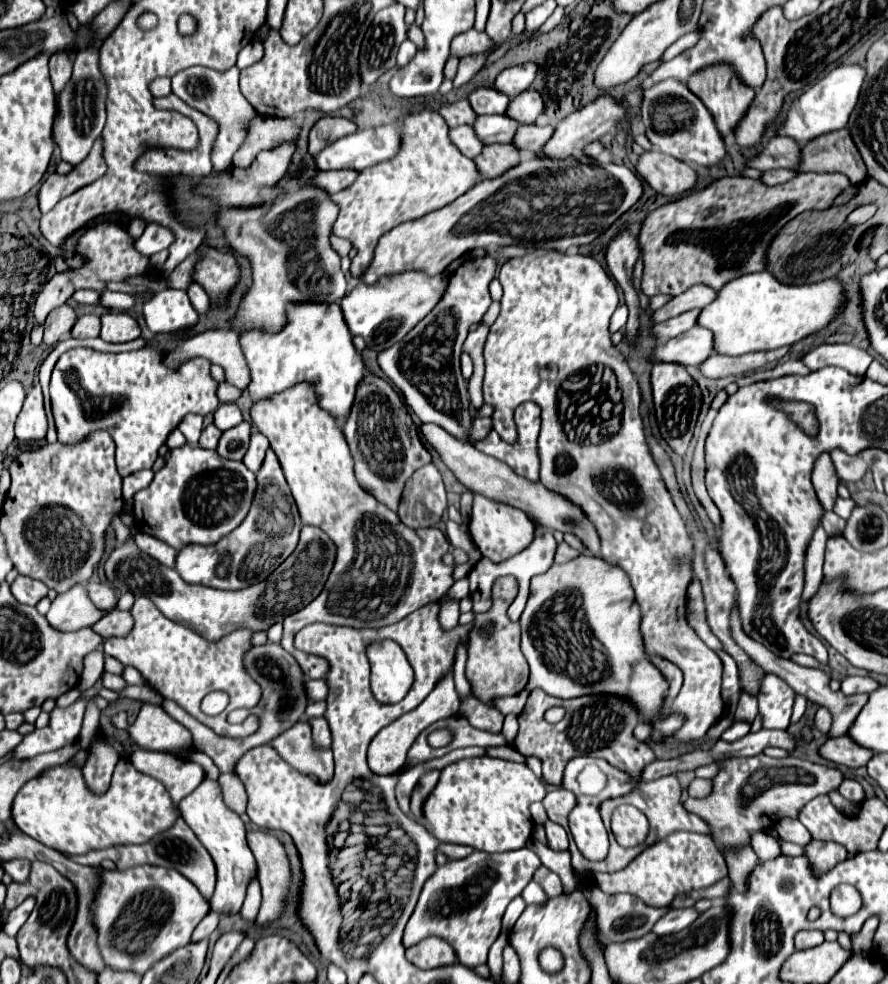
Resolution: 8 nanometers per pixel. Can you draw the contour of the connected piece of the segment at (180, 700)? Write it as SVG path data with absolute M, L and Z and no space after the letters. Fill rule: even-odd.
M138 597L130 613L134 617L132 631L124 637L108 637L106 655L116 657L122 665L136 667L152 689L156 689L164 699L176 701L184 711L192 713L214 733L228 737L246 737L256 731L258 719L254 715L250 715L240 725L230 725L226 721L226 715L232 709L252 709L260 701L260 685L248 675L244 667L244 655L252 647L252 631L236 629L224 635L224 639L210 643L204 641L204 637L200 637L196 631L164 617L148 597ZM214 689L226 691L230 695L230 703L220 715L208 717L206 713L202 713L200 701Z

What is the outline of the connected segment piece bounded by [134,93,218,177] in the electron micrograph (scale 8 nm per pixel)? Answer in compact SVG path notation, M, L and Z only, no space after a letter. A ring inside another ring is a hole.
M170 93L170 95L162 97L162 99L154 99L154 107L156 107L156 109L174 109L174 111L180 111L180 113L188 115L188 117L198 125L200 141L198 141L198 145L196 145L192 151L178 151L178 149L170 149L170 147L150 147L150 149L146 149L146 151L136 159L134 169L140 171L140 173L166 175L166 177L168 177L168 175L172 175L172 177L182 177L182 175L186 175L186 177L206 177L206 175L210 175L210 173L214 171L214 169L212 169L212 149L214 149L214 143L216 143L216 137L218 137L218 123L216 123L212 117L208 117L208 115L204 115L204 113L192 109L190 105L186 105L186 103L184 103L180 97L176 97L174 93Z

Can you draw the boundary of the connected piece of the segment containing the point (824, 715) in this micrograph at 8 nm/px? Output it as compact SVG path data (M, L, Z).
M820 707L820 709L816 711L816 715L814 715L814 727L816 727L818 731L822 731L822 733L828 733L830 721L832 721L830 711L828 711L826 707Z

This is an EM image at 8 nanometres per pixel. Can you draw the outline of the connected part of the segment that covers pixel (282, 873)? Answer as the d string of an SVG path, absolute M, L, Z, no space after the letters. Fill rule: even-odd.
M252 831L248 835L250 849L258 865L258 881L262 887L262 907L256 917L260 925L274 921L284 905L290 887L290 865L282 843L264 831Z

